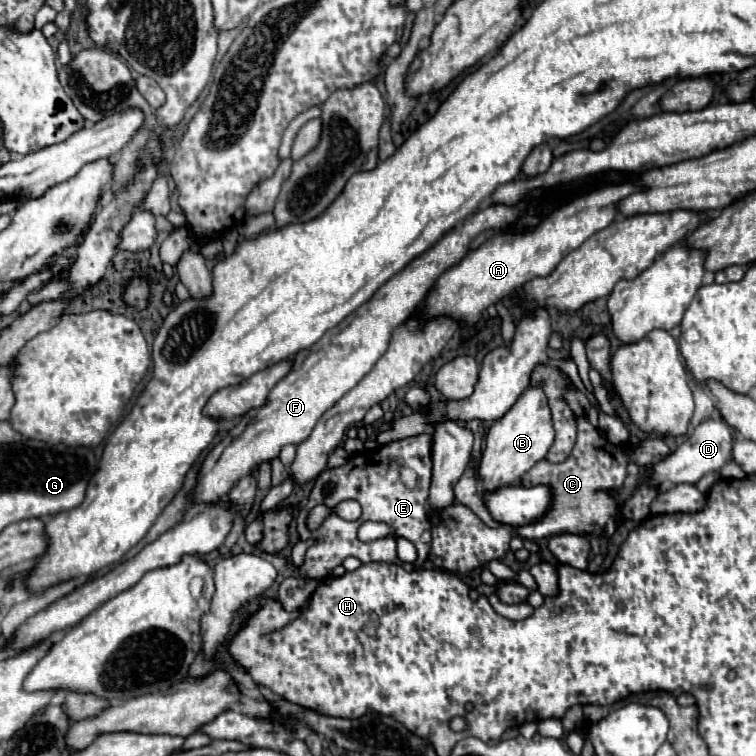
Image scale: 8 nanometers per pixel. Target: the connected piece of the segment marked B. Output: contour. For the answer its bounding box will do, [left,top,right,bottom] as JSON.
[478,384,554,490]

